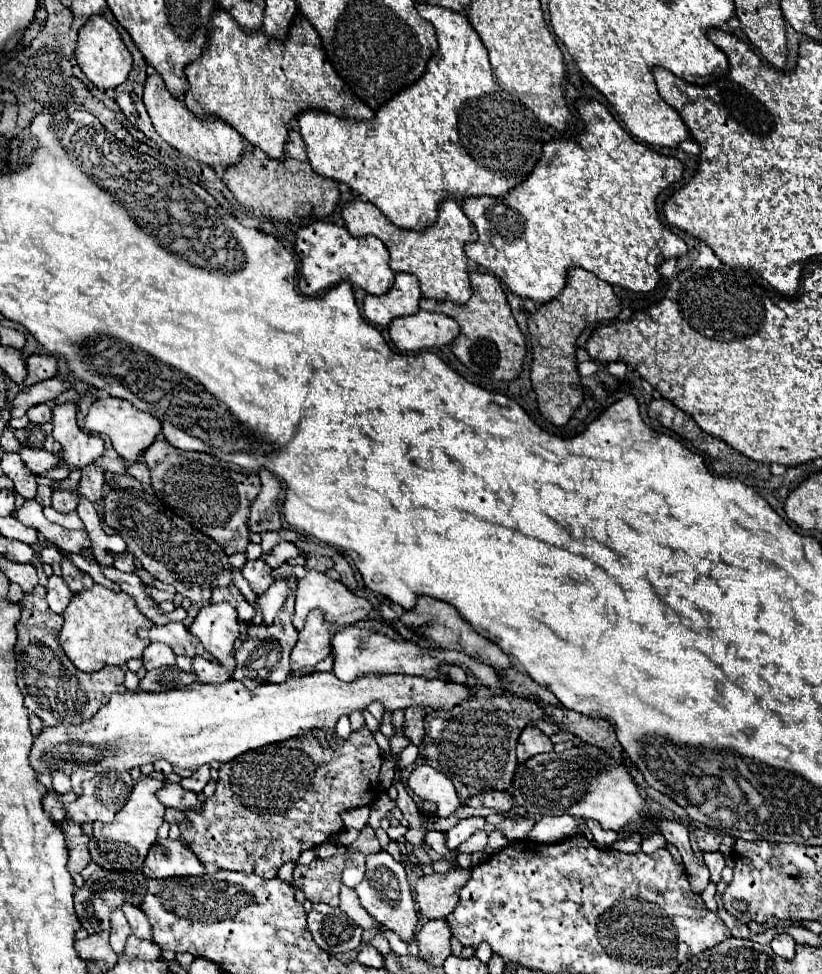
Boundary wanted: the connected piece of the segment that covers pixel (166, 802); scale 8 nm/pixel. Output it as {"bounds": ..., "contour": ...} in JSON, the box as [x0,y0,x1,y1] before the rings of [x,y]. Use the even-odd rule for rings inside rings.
{"bounds":[156,781,200,809],"contour":[[[164,781],[162,789],[156,791],[156,797],[162,801],[164,807],[176,807],[176,809],[200,809],[200,799],[196,793],[186,791],[180,783],[172,783],[172,781]]]}

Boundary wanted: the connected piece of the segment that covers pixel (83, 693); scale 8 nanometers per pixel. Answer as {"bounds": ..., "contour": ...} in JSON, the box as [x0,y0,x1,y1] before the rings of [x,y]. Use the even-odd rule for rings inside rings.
{"bounds":[16,585,126,725],"contour":[[[36,585],[36,589],[30,593],[28,599],[20,601],[22,607],[22,619],[16,623],[18,631],[18,645],[22,645],[22,653],[30,651],[30,663],[18,665],[20,677],[22,677],[22,691],[26,707],[36,713],[44,725],[60,725],[60,721],[86,721],[104,701],[108,701],[110,693],[114,691],[126,691],[122,669],[112,665],[106,669],[100,669],[96,673],[80,673],[72,661],[68,661],[66,653],[60,649],[58,633],[62,627],[62,615],[56,615],[50,611],[46,603],[46,589],[42,585]]]}

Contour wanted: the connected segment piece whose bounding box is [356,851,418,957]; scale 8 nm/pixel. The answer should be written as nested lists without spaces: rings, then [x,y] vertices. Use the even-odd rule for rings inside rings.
[[[380,851],[378,855],[374,855],[374,865],[366,869],[364,881],[356,887],[356,893],[364,905],[364,909],[382,925],[386,925],[388,929],[392,929],[402,941],[406,941],[410,953],[416,957],[418,955],[418,947],[414,941],[414,933],[416,933],[416,925],[418,925],[418,913],[414,909],[414,899],[412,899],[412,889],[406,881],[406,871],[404,865],[394,861],[394,857],[386,851]]]

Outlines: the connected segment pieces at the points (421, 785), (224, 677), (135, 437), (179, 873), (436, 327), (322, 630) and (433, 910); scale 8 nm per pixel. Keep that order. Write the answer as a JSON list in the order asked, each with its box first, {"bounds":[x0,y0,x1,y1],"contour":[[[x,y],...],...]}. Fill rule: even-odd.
[{"bounds":[408,765,462,817],"contour":[[[428,765],[416,767],[408,779],[408,785],[418,797],[436,805],[436,817],[450,817],[456,809],[462,807],[452,781],[438,769]]]},{"bounds":[188,603,240,683],"contour":[[[210,603],[206,607],[200,609],[198,617],[194,619],[194,623],[188,629],[202,645],[204,649],[214,655],[212,661],[204,659],[204,657],[194,657],[192,659],[192,671],[196,673],[200,683],[228,683],[232,681],[232,673],[236,669],[234,663],[234,643],[240,635],[238,631],[238,617],[236,617],[236,609],[230,603]]]},{"bounds":[82,397,160,463],"contour":[[[106,397],[106,399],[98,399],[90,405],[84,421],[82,421],[82,429],[94,435],[104,435],[112,441],[114,449],[118,451],[120,457],[124,457],[126,461],[134,463],[138,461],[138,457],[144,453],[146,445],[152,443],[156,439],[156,435],[160,433],[160,421],[156,421],[152,415],[132,407],[128,401],[124,399],[114,399],[114,397]]]},{"bounds":[144,839,204,877],"contour":[[[156,839],[144,861],[144,875],[148,877],[188,877],[202,875],[204,867],[198,857],[180,841]]]},{"bounds":[388,311,460,353],"contour":[[[418,311],[410,317],[398,317],[388,325],[390,337],[400,351],[418,353],[432,347],[452,345],[460,335],[460,325],[446,315]]]},{"bounds":[290,609,332,671],"contour":[[[314,609],[308,619],[304,629],[300,631],[298,643],[292,649],[290,655],[290,665],[294,671],[298,669],[310,669],[314,667],[318,661],[322,661],[324,657],[330,655],[332,645],[330,645],[330,623],[324,617],[324,611]]]},{"bounds":[416,869,468,919],"contour":[[[468,869],[450,871],[448,875],[444,875],[444,873],[432,873],[432,875],[420,877],[416,881],[416,903],[418,903],[420,915],[426,917],[426,919],[446,919],[448,913],[452,913],[452,909],[456,907],[458,893],[464,887],[464,881],[468,881]]]}]

